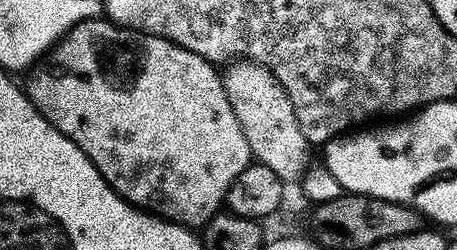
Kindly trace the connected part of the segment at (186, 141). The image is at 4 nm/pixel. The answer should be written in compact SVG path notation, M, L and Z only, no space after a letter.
M94 17L70 27L40 62L28 68L23 90L50 125L83 149L122 199L170 223L201 227L222 210L228 187L251 164L247 139L232 112L222 76L213 67L210 60L163 37Z

